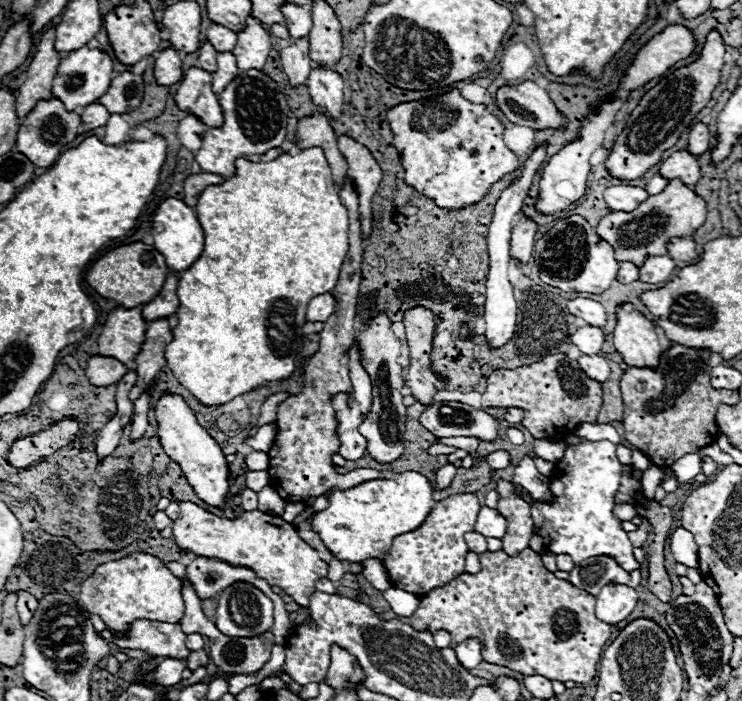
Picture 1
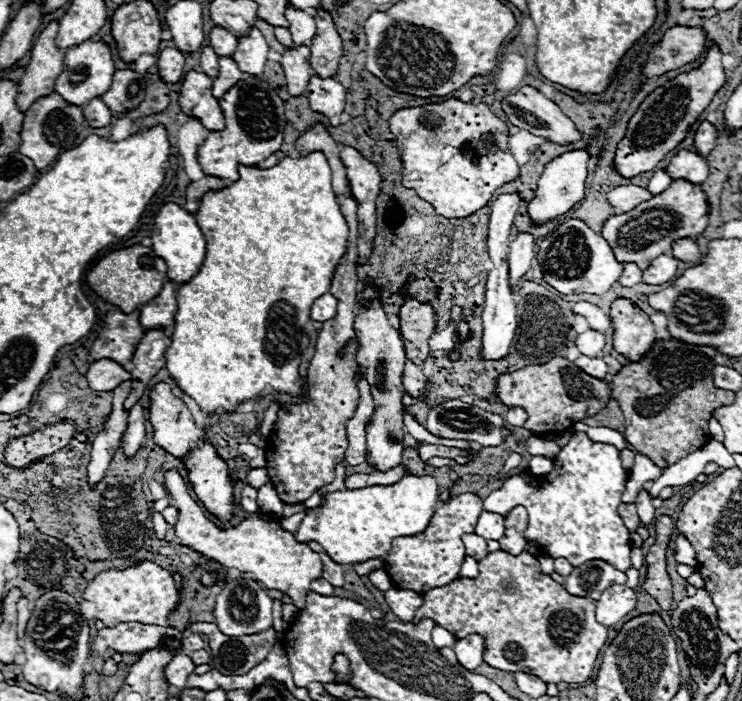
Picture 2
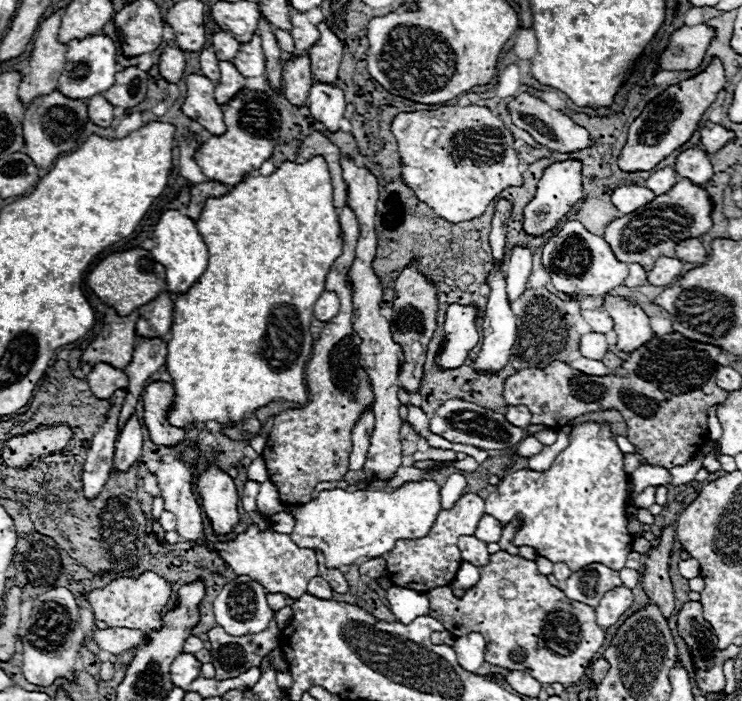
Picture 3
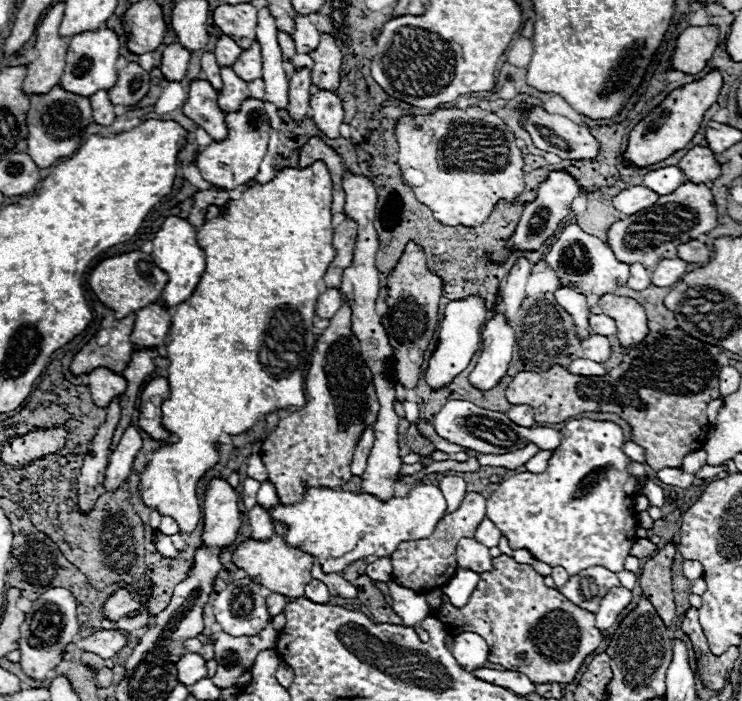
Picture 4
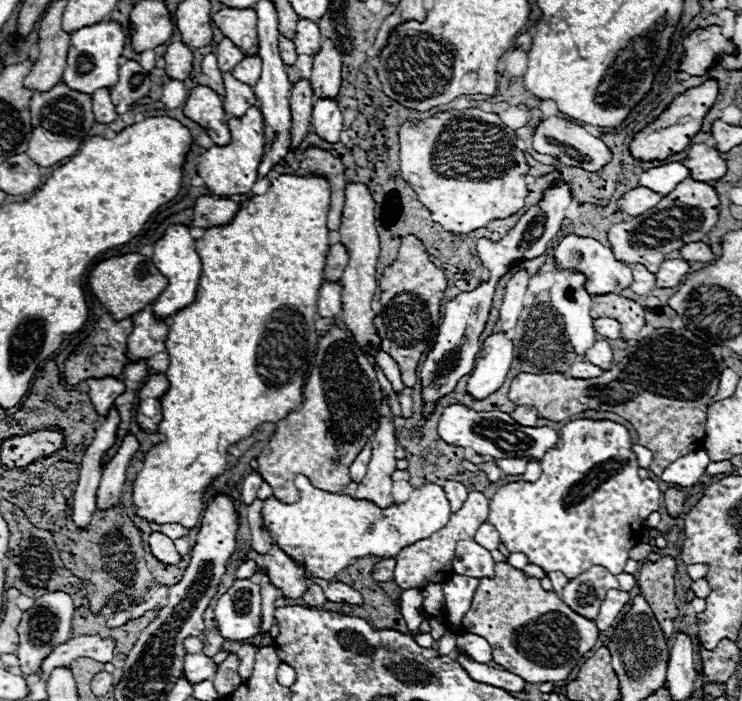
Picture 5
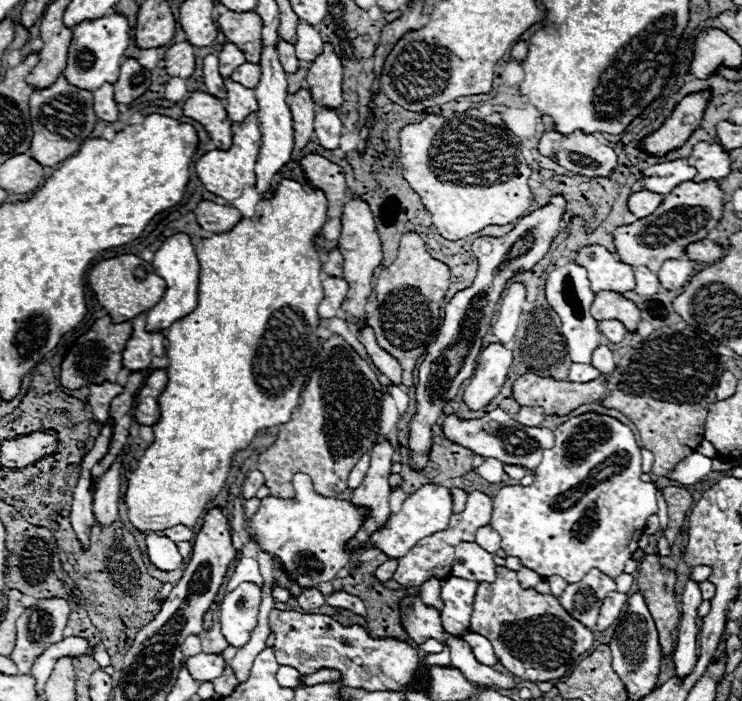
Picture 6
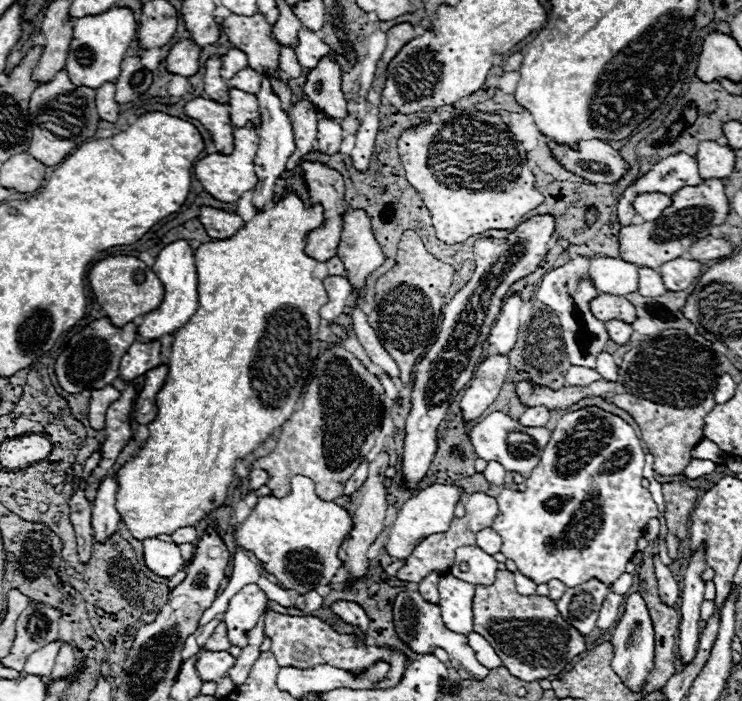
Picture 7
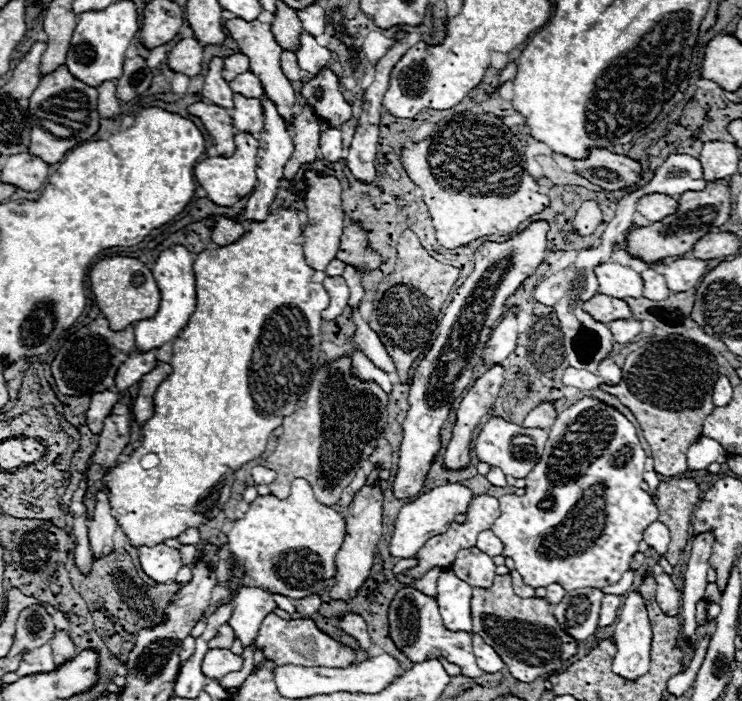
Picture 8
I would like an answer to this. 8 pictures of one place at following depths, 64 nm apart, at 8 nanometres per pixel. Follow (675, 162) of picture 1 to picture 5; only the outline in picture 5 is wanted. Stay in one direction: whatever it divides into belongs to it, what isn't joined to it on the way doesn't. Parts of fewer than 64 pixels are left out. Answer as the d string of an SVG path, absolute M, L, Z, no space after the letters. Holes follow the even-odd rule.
M694 144L682 164L690 168L690 178L696 182L720 180L726 174L726 162L720 158L720 152L706 144Z

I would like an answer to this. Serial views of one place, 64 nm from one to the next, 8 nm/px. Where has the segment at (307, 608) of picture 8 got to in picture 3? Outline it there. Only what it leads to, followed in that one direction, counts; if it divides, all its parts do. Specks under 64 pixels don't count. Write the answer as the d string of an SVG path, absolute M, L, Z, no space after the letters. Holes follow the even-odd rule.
M316 576L314 580L310 580L308 584L308 592L312 596L320 596L320 598L332 598L332 588L326 580L322 580L320 576Z

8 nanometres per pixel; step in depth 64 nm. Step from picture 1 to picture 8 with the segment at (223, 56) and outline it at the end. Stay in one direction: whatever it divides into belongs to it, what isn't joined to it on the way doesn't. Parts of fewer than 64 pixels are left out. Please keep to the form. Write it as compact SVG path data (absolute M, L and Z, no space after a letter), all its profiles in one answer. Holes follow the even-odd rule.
M234 94L234 108L230 110L232 124L240 132L258 134L264 128L264 112L258 98L246 98L242 94Z

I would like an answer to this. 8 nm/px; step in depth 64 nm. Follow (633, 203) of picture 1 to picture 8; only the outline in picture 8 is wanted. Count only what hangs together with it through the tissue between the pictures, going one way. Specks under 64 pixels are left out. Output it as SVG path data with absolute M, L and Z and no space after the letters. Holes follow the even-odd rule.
M646 194L636 204L636 210L650 222L656 222L666 218L668 214L674 214L676 208L678 208L678 202L666 194Z

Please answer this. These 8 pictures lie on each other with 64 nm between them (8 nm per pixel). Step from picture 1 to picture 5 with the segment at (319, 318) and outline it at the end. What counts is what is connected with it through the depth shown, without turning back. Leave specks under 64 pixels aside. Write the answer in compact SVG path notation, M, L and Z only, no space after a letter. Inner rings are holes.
M324 282L318 298L318 316L332 318L342 312L342 286L340 282Z

